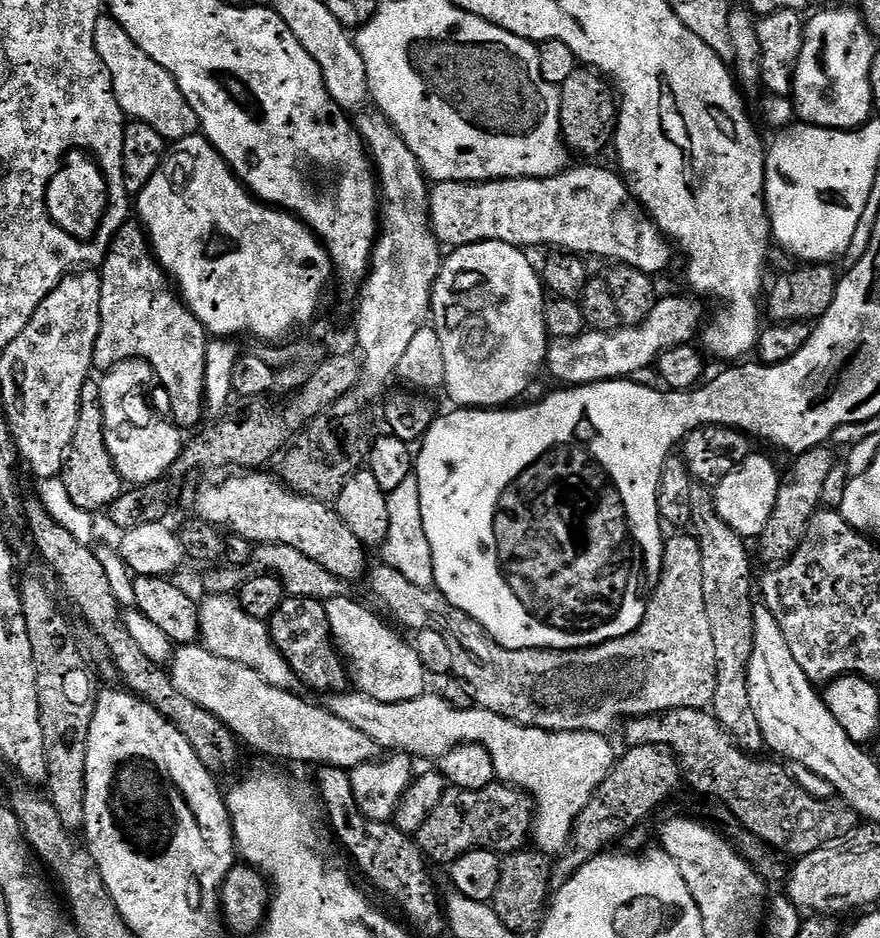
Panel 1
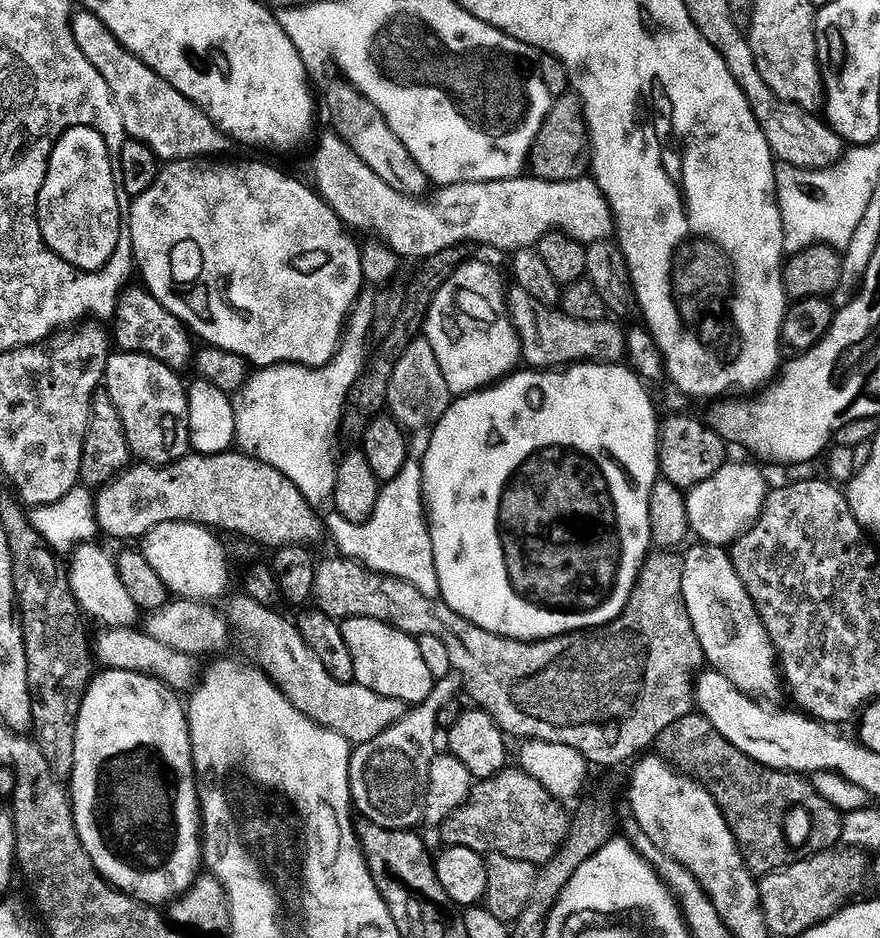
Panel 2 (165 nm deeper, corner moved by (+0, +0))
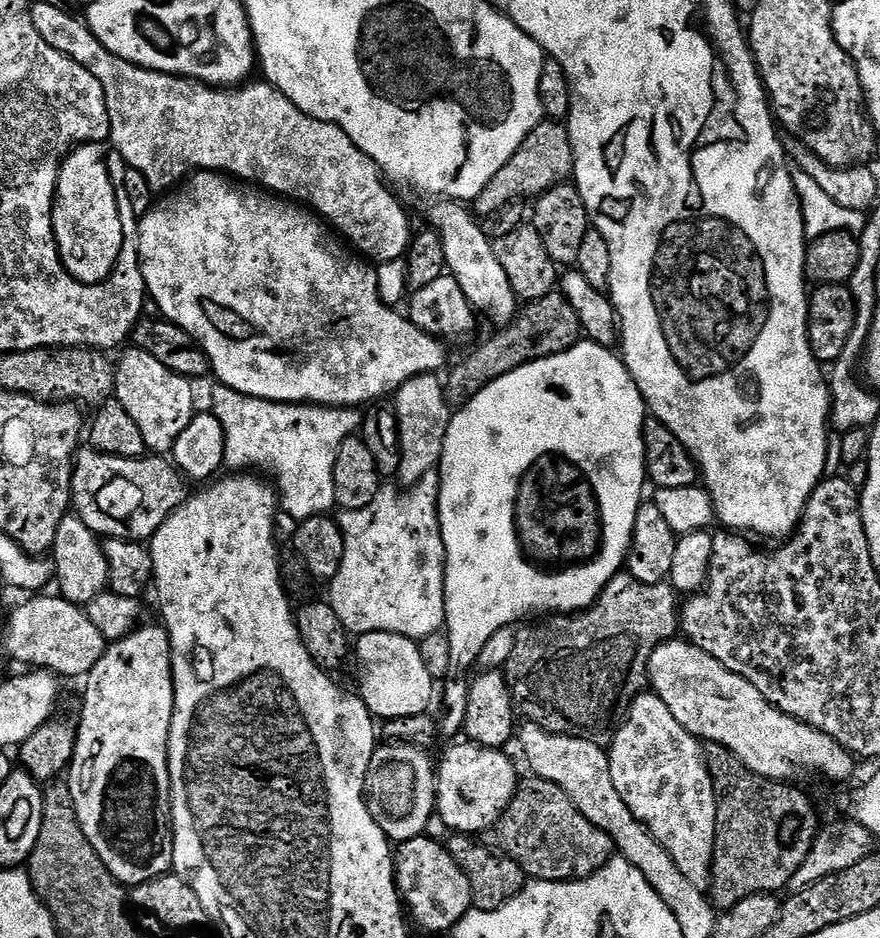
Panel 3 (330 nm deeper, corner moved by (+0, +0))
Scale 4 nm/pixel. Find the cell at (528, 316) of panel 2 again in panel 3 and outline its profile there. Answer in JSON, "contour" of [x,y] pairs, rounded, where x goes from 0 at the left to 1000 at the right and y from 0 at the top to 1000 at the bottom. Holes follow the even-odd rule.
{"contour":[[[501,212],[486,226],[486,235],[492,246],[502,254],[502,267],[508,289],[525,305],[525,313],[536,323],[542,332],[555,335],[564,344],[565,351],[574,350],[589,332],[589,317],[584,313],[584,305],[580,305],[580,296],[575,296],[575,288],[570,288],[570,279],[566,279],[566,271],[561,271],[561,259],[545,244],[547,236],[535,225],[532,226],[526,216]]]}

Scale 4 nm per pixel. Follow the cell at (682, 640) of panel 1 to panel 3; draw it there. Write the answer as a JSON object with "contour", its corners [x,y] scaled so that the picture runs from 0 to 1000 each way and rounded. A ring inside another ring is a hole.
{"contour":[[[706,612],[703,614],[699,614],[693,622],[690,623],[686,627],[685,633],[681,635],[677,640],[677,643],[673,645],[672,648],[667,649],[663,655],[632,655],[626,658],[627,661],[624,665],[609,665],[614,663],[605,663],[599,667],[601,670],[592,668],[590,673],[586,675],[586,688],[583,691],[583,696],[580,697],[578,704],[570,711],[570,715],[573,722],[575,723],[575,727],[577,728],[577,732],[582,735],[582,744],[583,747],[590,748],[591,746],[595,749],[595,764],[597,769],[610,772],[614,776],[619,776],[622,780],[628,780],[630,783],[639,783],[640,785],[656,785],[657,787],[661,787],[663,789],[676,789],[678,791],[685,790],[685,785],[690,786],[692,781],[697,779],[698,771],[695,772],[695,767],[699,765],[700,759],[708,760],[714,754],[718,751],[718,747],[723,745],[724,742],[727,741],[728,738],[733,737],[738,732],[736,728],[736,707],[739,706],[739,701],[741,700],[741,695],[749,689],[749,687],[755,687],[758,682],[765,681],[774,673],[773,671],[773,650],[774,650],[774,641],[770,639],[770,632],[767,627],[764,626],[763,622],[756,620],[752,623],[731,623],[730,620],[725,620],[718,614],[713,612]]]}

